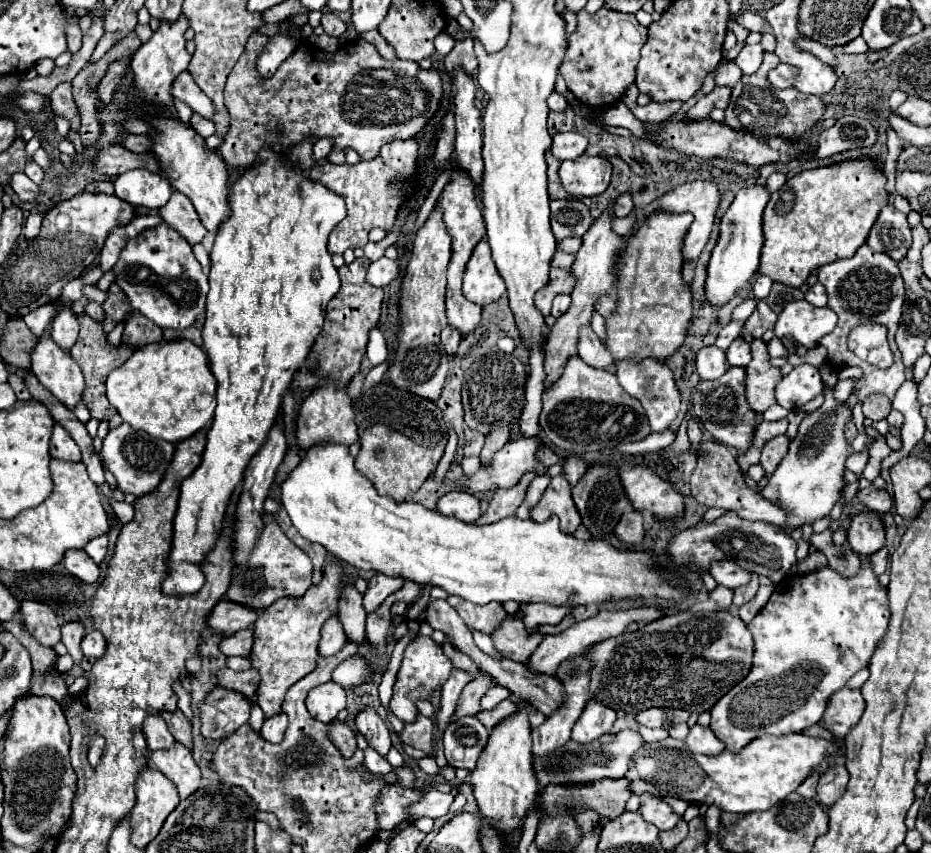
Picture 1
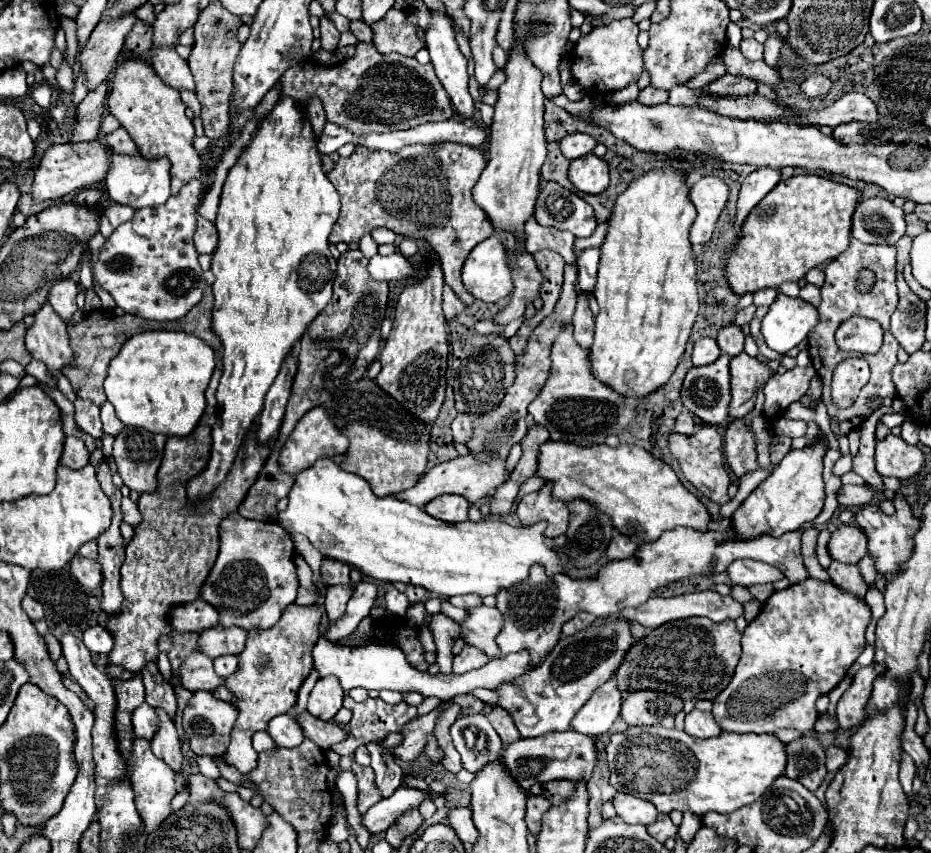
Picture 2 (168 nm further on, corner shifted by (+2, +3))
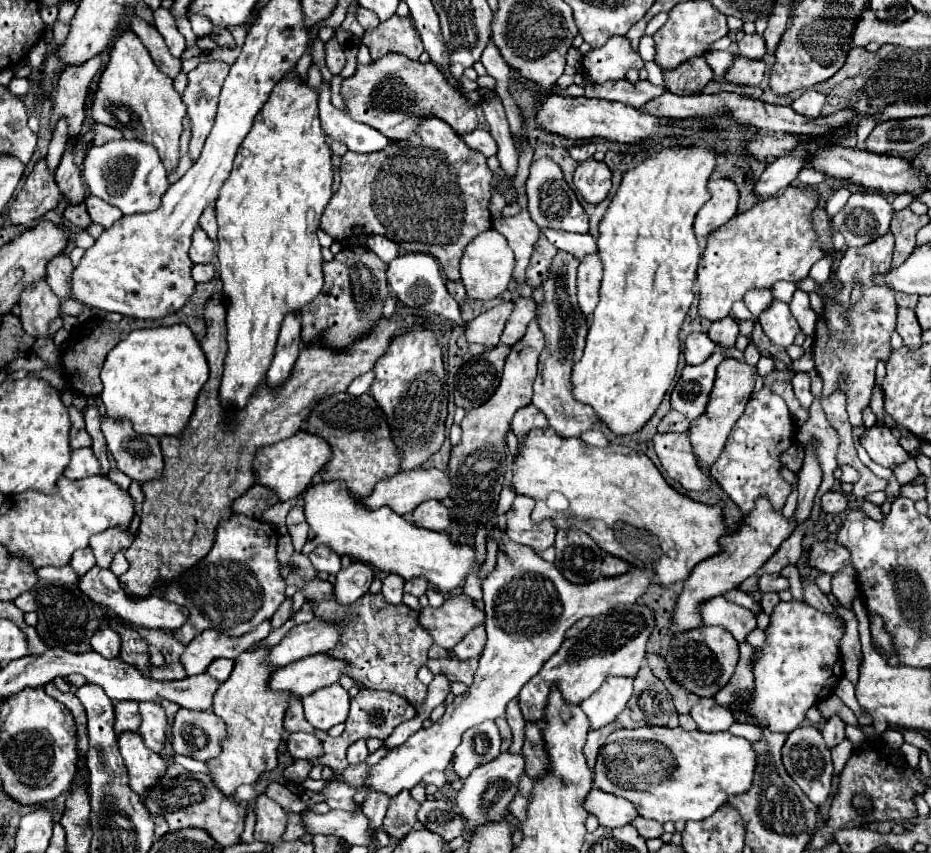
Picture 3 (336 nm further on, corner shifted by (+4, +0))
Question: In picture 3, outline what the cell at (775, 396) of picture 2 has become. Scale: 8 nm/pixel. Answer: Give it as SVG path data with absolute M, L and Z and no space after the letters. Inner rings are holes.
M776 369L768 377L764 377L764 387L750 395L742 417L736 421L732 433L728 435L722 455L710 467L710 477L716 479L722 491L738 505L742 515L752 513L754 501L758 497L766 497L776 511L782 511L792 491L792 485L786 483L780 475L780 457L794 443L796 427L784 399L770 391L772 381L788 381L788 373Z

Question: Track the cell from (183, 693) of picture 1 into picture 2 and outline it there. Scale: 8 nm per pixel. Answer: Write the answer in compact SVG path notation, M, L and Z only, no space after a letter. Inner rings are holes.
M166 652L159 654L157 666L164 679L170 683L174 675L172 674L171 664Z

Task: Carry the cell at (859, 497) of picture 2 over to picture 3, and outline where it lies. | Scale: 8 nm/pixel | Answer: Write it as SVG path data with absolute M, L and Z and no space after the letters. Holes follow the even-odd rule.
M828 491L820 497L820 507L824 513L838 515L840 511L848 509L848 499L840 491Z

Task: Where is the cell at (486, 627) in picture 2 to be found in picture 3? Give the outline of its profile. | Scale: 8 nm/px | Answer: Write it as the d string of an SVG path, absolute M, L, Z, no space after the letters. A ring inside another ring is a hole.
M454 595L444 601L442 607L424 607L418 613L418 623L426 627L432 641L448 651L456 643L460 643L462 635L470 631L470 627L484 623L484 611L472 605L472 599L466 595Z

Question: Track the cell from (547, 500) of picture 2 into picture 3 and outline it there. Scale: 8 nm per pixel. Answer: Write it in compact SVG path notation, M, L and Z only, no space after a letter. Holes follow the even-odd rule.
M516 495L510 511L506 513L504 535L516 543L532 547L536 553L542 553L554 545L556 527L550 521L542 525L532 523L530 519L532 509L534 509L534 501L530 497Z

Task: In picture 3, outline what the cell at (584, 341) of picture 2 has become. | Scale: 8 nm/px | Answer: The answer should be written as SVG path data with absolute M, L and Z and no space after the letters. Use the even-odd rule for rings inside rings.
M590 253L578 267L578 303L584 315L590 315L598 305L598 289L602 279L602 261L598 253Z

